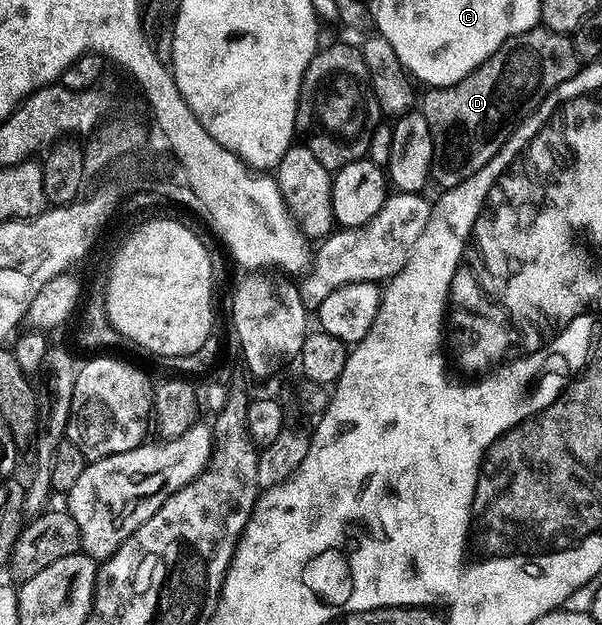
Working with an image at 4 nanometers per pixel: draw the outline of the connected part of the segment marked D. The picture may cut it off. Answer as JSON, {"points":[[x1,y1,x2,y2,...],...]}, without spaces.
{"points":[[539,24,535,26,533,30,512,36,507,42,500,44,498,51,495,52,484,65,473,70,468,76,464,76,464,80,460,80,455,86,436,86,427,89,425,91,427,94,423,96,422,103,420,103,420,109,424,120,428,120,428,128,432,132,434,151,432,152,432,164,430,165,431,179,433,179,435,183,438,181,440,184,439,187,449,188,460,184,464,180,468,180,468,176,480,172,480,168,484,168,484,164,488,164,488,160,492,160,492,156,496,156,496,152,500,152,502,145,514,135,514,129,519,126,557,86,567,82,572,75,578,73,579,69,580,59,576,51,574,51,573,37,568,34,561,34,560,32,552,32,546,29,545,26]]}

